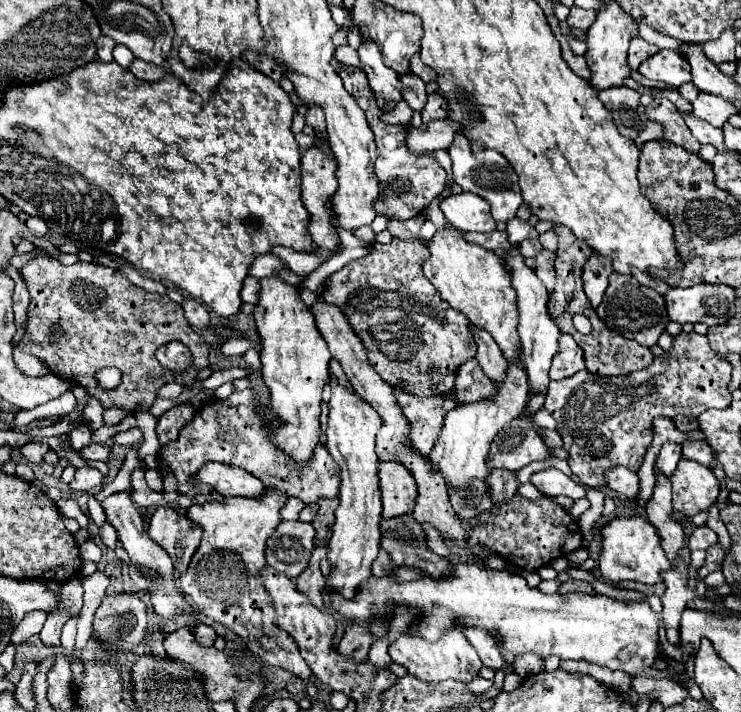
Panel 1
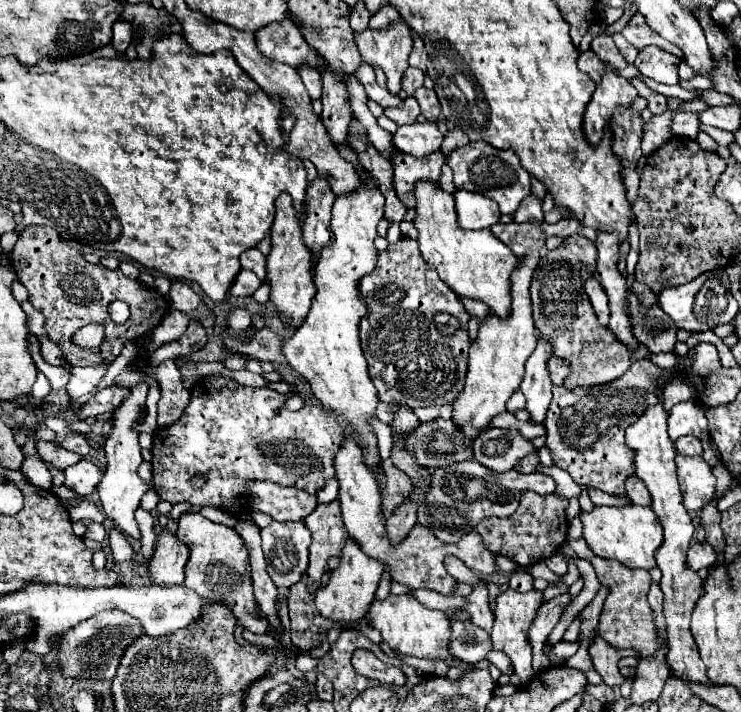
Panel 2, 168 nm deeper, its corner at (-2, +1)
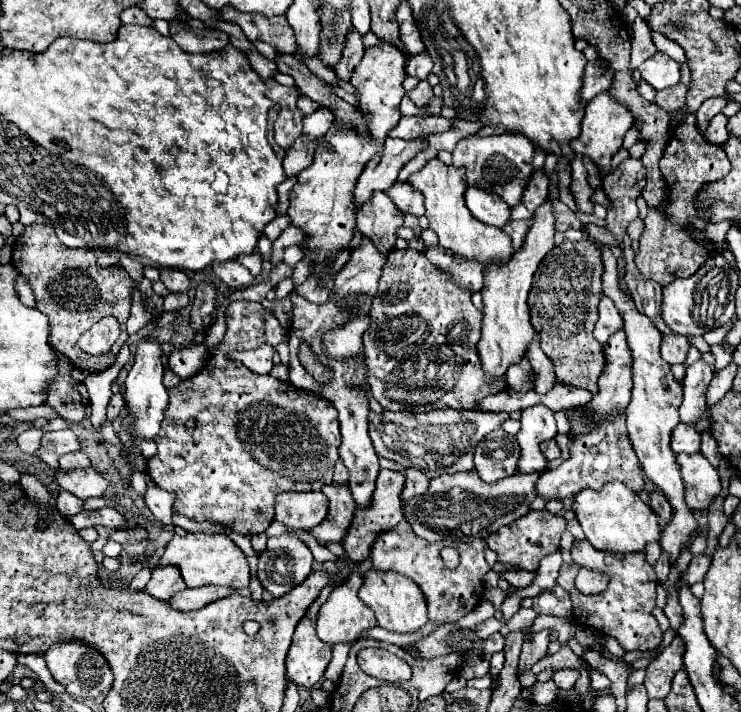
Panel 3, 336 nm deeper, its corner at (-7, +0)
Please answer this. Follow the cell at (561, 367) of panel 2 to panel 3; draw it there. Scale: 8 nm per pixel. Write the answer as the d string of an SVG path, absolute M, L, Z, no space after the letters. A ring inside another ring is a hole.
M534 339L528 345L528 361L530 361L530 365L534 369L534 375L536 375L534 391L540 393L540 395L548 393L554 387L554 367L552 367L552 361L540 349L538 339Z

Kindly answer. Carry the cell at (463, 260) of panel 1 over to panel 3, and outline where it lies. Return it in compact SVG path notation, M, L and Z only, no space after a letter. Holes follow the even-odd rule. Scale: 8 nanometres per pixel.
M434 157L420 171L412 173L408 177L408 183L424 195L426 217L430 221L430 229L434 229L440 237L440 247L450 249L454 255L464 259L478 259L482 265L486 265L488 261L506 263L514 255L510 237L502 229L486 227L486 223L480 223L468 211L464 203L464 191L468 189L468 183L464 183L464 169L444 165L438 157Z

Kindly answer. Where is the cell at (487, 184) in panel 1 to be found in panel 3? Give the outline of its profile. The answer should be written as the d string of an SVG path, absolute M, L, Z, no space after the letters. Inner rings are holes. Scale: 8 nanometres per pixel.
M512 133L488 135L488 137L472 135L458 141L458 145L452 151L452 165L466 169L468 185L494 191L510 207L514 207L522 201L522 191L532 175L532 155L534 155L534 145L530 139L524 139L524 135L512 135Z

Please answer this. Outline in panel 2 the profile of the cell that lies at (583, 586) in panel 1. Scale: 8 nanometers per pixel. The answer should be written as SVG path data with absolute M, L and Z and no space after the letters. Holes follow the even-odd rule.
M561 594L561 596L555 596L553 600L545 602L539 610L537 610L537 618L535 622L531 624L527 636L529 636L529 642L533 646L533 668L539 672L543 668L549 666L549 660L547 656L543 654L543 642L545 638L549 636L549 632L557 626L557 622L563 618L561 614L565 612L565 608L571 604L573 596L571 594Z

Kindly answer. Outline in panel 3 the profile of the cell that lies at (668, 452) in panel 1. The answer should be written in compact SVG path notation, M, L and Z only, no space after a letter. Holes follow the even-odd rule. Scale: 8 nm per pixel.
M698 359L686 369L686 377L682 383L684 403L680 405L682 423L694 425L694 421L700 419L706 405L706 389L712 381L712 375L712 367L704 359Z

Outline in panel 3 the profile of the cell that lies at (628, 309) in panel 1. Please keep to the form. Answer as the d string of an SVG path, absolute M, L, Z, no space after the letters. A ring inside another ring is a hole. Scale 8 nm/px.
M664 335L664 341L662 341L662 359L668 361L670 365L684 363L688 349L690 349L688 337L682 337L682 335Z

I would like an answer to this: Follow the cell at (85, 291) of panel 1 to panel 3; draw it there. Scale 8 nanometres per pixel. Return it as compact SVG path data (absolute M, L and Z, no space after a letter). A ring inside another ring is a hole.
M38 223L28 225L24 229L24 233L16 239L16 245L12 251L12 265L32 285L32 289L36 293L36 309L40 309L42 313L46 313L50 317L52 347L56 351L60 351L64 357L68 357L70 363L80 371L98 373L98 371L108 369L116 361L114 351L110 351L106 355L98 355L98 357L88 355L82 349L78 349L76 341L96 321L100 321L102 317L114 315L122 325L116 353L120 351L120 347L124 345L124 341L128 337L126 321L128 321L128 313L130 313L130 305L132 305L130 293L134 289L130 275L120 265L100 267L94 259L94 253L88 249L68 249L56 237L54 227L38 225Z

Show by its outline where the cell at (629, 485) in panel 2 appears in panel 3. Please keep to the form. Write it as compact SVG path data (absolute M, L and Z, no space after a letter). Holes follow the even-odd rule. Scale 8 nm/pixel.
M662 493L650 495L650 507L660 517L660 521L664 521L664 523L668 523L668 519L672 517L672 505L668 503L668 499Z

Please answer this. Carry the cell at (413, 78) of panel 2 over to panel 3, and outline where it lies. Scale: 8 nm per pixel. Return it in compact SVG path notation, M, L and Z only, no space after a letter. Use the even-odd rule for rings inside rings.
M422 51L420 55L412 55L410 61L408 61L408 67L406 67L406 73L412 75L412 77L418 77L418 79L426 79L432 71L432 59L426 51Z

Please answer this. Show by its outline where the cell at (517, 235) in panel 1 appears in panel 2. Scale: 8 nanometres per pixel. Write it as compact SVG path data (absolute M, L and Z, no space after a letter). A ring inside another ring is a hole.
M535 196L525 198L525 202L519 206L519 210L513 214L513 222L541 222L543 212L541 212L541 202Z

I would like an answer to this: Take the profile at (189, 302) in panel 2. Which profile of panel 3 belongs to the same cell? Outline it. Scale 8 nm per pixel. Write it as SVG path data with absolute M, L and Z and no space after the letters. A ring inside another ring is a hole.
M160 267L160 281L174 293L188 291L188 285L190 285L190 279L184 271L168 269L168 267Z

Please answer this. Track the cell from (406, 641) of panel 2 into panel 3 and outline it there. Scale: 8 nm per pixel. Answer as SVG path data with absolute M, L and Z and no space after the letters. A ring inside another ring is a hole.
M372 567L364 575L364 585L360 587L358 597L376 613L378 625L388 631L412 633L412 631L418 631L428 621L428 609L426 609L426 601L424 601L420 587L400 573L380 571Z

